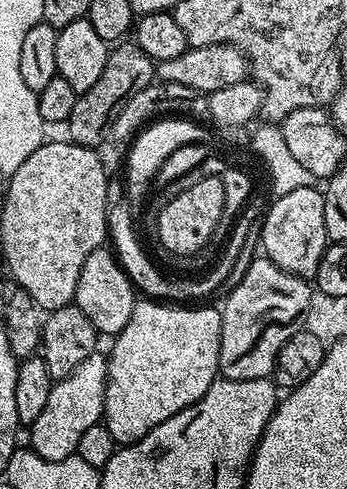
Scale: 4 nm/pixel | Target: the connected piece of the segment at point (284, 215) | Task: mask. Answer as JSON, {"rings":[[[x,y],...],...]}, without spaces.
{"rings":[[[314,185],[300,187],[283,197],[274,197],[272,203],[274,206],[267,211],[266,222],[262,225],[261,252],[284,271],[297,277],[313,278],[328,244],[323,190]]]}

